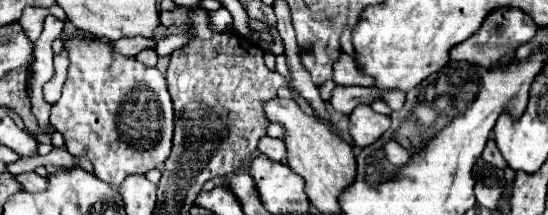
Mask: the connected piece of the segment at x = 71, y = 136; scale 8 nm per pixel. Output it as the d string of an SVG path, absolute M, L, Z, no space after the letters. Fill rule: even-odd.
M67 35L63 43L69 49L71 65L67 81L63 85L63 95L53 105L49 123L65 137L67 151L75 157L87 157L93 165L95 175L115 189L127 175L145 175L151 169L159 169L169 157L173 141L173 103L163 73L139 63L137 59L127 59L113 53L111 47L99 39L91 41Z

